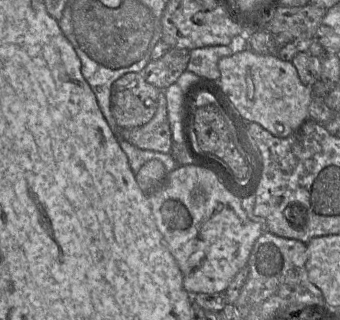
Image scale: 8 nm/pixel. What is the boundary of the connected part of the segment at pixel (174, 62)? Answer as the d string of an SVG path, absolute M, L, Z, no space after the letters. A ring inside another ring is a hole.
M170 48L160 59L150 61L139 74L147 83L165 90L176 84L177 79L185 72L188 61L188 50Z

